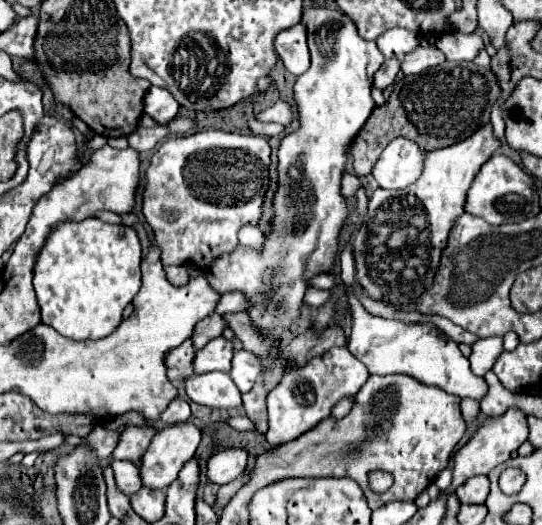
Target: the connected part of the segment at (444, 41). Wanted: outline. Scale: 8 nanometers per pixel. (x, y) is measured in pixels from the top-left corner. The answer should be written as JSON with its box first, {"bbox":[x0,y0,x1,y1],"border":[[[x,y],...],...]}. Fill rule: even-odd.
{"bbox":[435,33,483,61],"border":[[[449,33],[435,39],[437,49],[445,53],[449,61],[473,61],[479,49],[483,47],[483,39],[479,33],[463,35],[463,33]]]}

